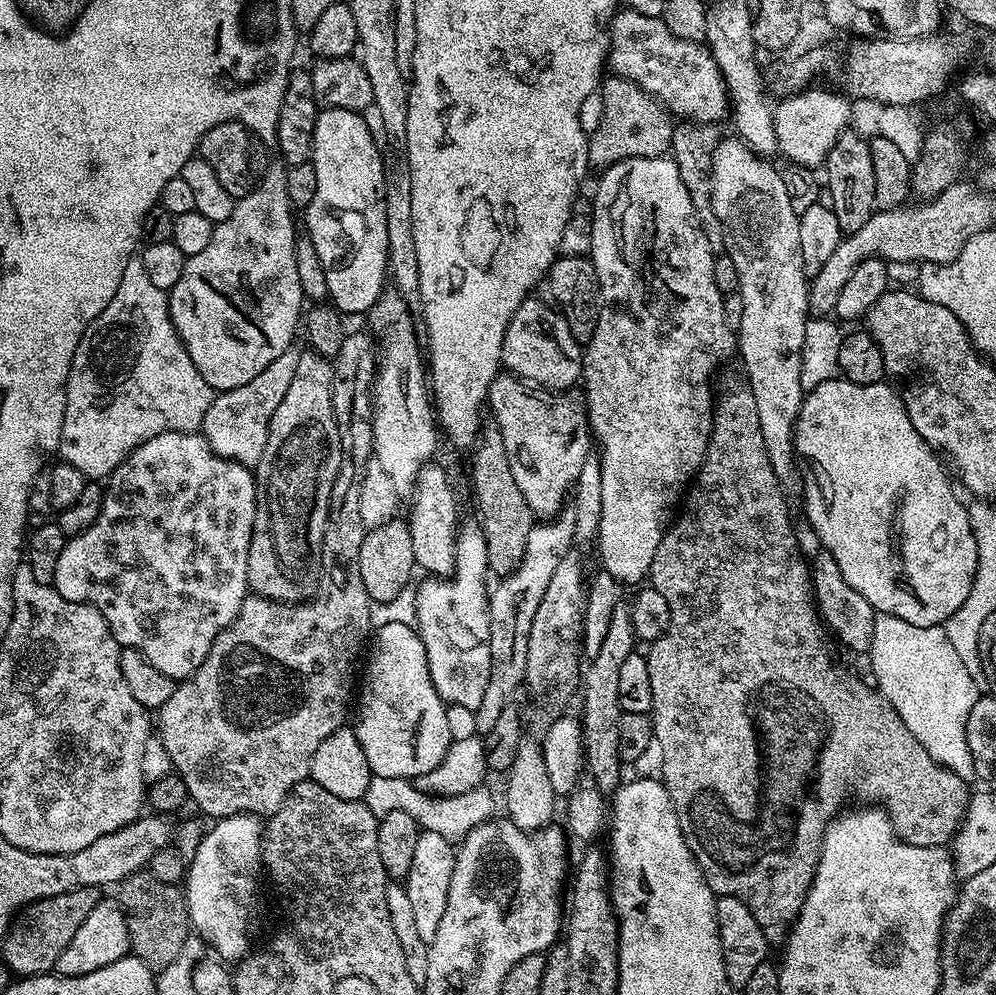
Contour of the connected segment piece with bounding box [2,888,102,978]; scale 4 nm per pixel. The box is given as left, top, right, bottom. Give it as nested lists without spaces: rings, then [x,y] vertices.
[[[75,888],[66,894],[36,900],[16,913],[8,933],[2,937],[4,944],[3,963],[17,977],[43,976],[51,973],[58,962],[58,954],[70,946],[70,938],[78,934],[78,926],[86,922],[90,910],[102,899],[99,888]]]

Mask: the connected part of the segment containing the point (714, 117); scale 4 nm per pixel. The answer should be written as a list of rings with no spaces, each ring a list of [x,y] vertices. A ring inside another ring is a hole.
[[[631,10],[617,11],[610,20],[610,51],[606,64],[615,75],[642,86],[642,90],[659,100],[673,117],[681,121],[716,124],[723,116],[725,119],[729,115],[728,88],[724,84],[724,76],[720,73],[718,62],[712,57],[712,51],[703,43],[683,40],[670,34],[661,17],[638,14]]]

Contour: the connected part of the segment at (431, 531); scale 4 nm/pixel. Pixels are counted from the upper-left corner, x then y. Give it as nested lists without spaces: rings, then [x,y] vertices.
[[[428,462],[420,469],[416,483],[412,489],[410,503],[412,509],[406,513],[408,529],[410,530],[410,542],[414,546],[414,558],[421,569],[425,568],[425,573],[436,578],[448,578],[456,571],[456,534],[458,523],[456,524],[456,496],[452,493],[452,486],[448,482],[449,473],[443,463]]]

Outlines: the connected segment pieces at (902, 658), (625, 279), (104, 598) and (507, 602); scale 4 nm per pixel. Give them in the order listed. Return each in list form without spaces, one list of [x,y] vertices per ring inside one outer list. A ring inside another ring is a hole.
[[[877,615],[870,649],[871,656],[872,672],[876,675],[875,687],[902,718],[906,730],[910,730],[910,734],[914,734],[914,738],[918,738],[918,742],[926,746],[934,762],[946,766],[954,774],[958,774],[958,778],[971,781],[977,775],[977,771],[966,740],[966,718],[970,710],[974,710],[978,689],[974,686],[974,678],[970,678],[966,665],[958,659],[958,653],[954,651],[950,638],[946,638],[943,626],[938,624],[914,626],[914,622],[902,622],[902,618]]]
[[[664,156],[654,158],[626,158],[622,162],[612,164],[599,173],[600,181],[596,184],[596,197],[591,197],[592,206],[592,251],[590,259],[596,277],[600,283],[600,313],[598,327],[594,330],[594,338],[583,349],[584,374],[582,377],[582,395],[588,405],[588,426],[598,445],[600,469],[602,470],[602,518],[600,519],[600,565],[609,572],[621,585],[639,585],[640,579],[647,577],[652,570],[654,550],[658,550],[658,542],[662,542],[664,533],[674,516],[674,509],[681,503],[690,481],[700,471],[700,463],[708,449],[708,439],[712,436],[712,414],[714,411],[714,388],[712,379],[723,360],[733,359],[738,348],[738,336],[726,322],[723,312],[724,295],[714,282],[714,249],[700,229],[700,223],[694,210],[694,202],[690,202],[690,194],[682,183],[682,174],[678,174],[676,161]]]
[[[167,432],[158,434],[146,442],[138,445],[133,452],[107,477],[104,489],[104,501],[102,502],[102,514],[90,530],[82,530],[82,534],[65,539],[64,549],[58,558],[58,566],[54,566],[54,578],[51,585],[62,598],[70,602],[82,602],[94,606],[106,618],[114,638],[124,648],[138,650],[147,660],[154,662],[162,674],[166,674],[174,681],[182,681],[210,654],[210,646],[234,622],[238,610],[244,599],[250,595],[248,587],[248,559],[250,558],[250,538],[254,530],[254,518],[256,517],[256,477],[253,469],[247,464],[239,464],[233,460],[222,458],[214,454],[214,450],[204,439],[203,435],[195,432]]]
[[[565,506],[558,515],[533,523],[526,541],[526,554],[522,554],[522,562],[518,570],[499,581],[497,588],[491,589],[488,598],[490,614],[490,682],[486,682],[486,694],[482,694],[482,703],[474,710],[477,733],[483,734],[494,730],[502,710],[513,703],[516,691],[523,685],[528,673],[526,658],[530,650],[530,622],[538,611],[538,602],[542,594],[546,594],[546,586],[550,586],[550,578],[554,578],[554,570],[558,570],[558,562],[573,551],[572,544],[576,540],[576,509]]]

